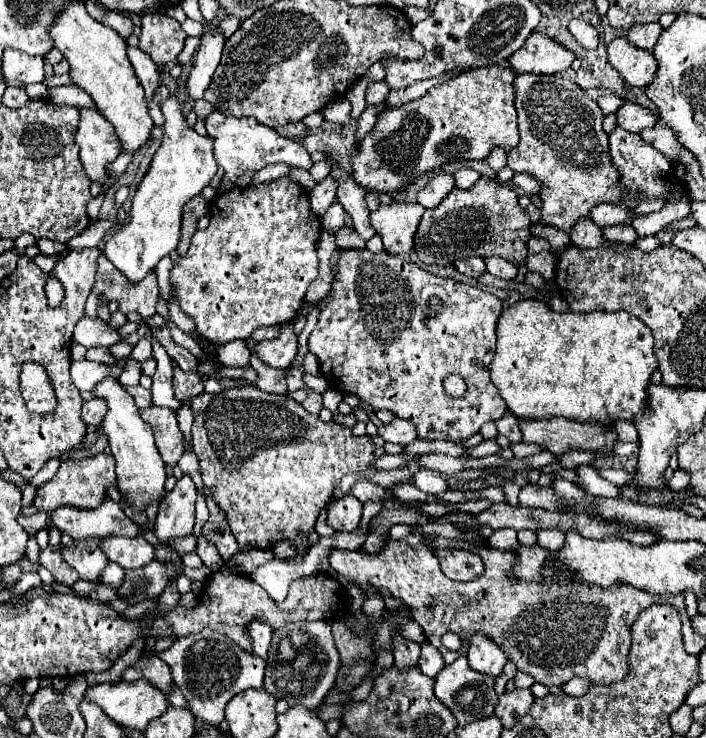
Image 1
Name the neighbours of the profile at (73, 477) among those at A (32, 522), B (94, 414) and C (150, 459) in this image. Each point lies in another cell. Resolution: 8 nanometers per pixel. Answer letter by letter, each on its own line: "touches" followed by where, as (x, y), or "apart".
A: touches (43, 511)
B: apart
C: touches (114, 465)

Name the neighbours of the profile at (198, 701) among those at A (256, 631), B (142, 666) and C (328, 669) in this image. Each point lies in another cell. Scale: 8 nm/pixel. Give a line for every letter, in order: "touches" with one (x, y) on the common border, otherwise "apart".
A: touches (258, 655)
B: touches (166, 664)
C: touches (264, 673)

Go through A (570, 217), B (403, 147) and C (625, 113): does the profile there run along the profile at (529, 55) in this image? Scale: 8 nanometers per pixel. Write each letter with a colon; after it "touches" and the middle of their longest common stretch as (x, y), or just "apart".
A: touches (538, 74)
B: touches (510, 68)
C: apart

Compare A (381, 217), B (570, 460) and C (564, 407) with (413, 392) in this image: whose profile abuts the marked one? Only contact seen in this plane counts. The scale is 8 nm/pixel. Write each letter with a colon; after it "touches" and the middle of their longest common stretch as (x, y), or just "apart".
A: touches (393, 254)
B: apart
C: touches (491, 362)

